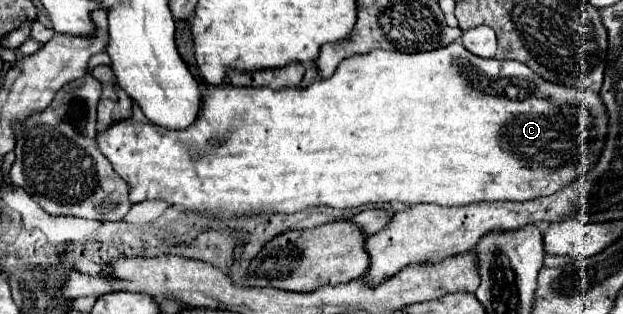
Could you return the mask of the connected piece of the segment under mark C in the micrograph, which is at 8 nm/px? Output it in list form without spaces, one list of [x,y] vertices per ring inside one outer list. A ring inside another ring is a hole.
[[[454,42],[446,48],[434,52],[418,52],[418,54],[400,54],[374,50],[370,54],[352,56],[340,62],[338,70],[328,80],[316,80],[306,90],[286,88],[286,90],[270,90],[270,88],[234,88],[234,86],[208,86],[208,94],[202,100],[202,110],[198,120],[186,130],[168,130],[154,126],[134,104],[134,116],[130,120],[122,120],[110,126],[106,132],[98,134],[100,152],[110,160],[112,168],[130,184],[130,202],[144,200],[166,200],[176,206],[184,206],[198,214],[212,214],[216,218],[234,218],[246,212],[286,212],[294,214],[306,210],[310,206],[332,206],[332,208],[358,208],[362,204],[376,202],[402,202],[402,204],[440,204],[440,206],[460,206],[482,200],[534,200],[540,196],[550,196],[562,186],[570,184],[574,178],[582,178],[594,162],[598,162],[598,154],[602,154],[602,146],[606,144],[606,106],[602,106],[600,94],[594,90],[582,90],[582,86],[558,86],[552,84],[538,74],[534,74],[526,64],[516,60],[484,60],[468,50],[460,42]],[[210,138],[222,138],[220,146],[210,146]]]

